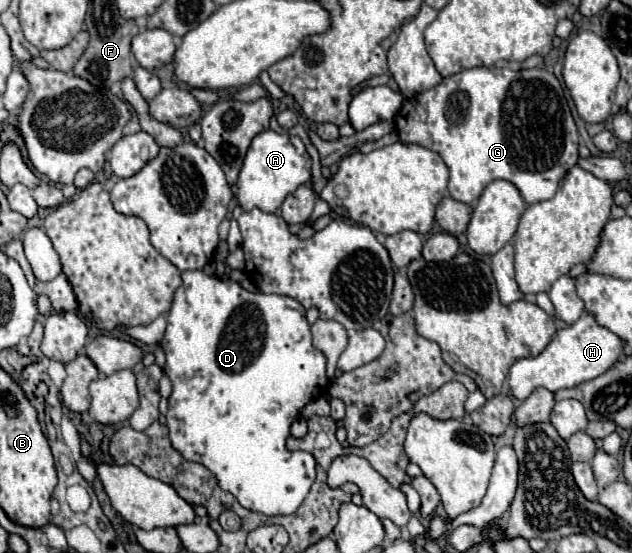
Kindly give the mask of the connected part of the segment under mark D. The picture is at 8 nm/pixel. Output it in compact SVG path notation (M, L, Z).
M183 271L181 277L183 277L183 283L175 291L173 305L167 313L167 331L159 343L167 355L167 365L163 371L173 383L173 393L169 397L169 411L165 415L167 429L169 429L169 441L183 455L183 459L205 465L217 477L219 487L229 491L245 509L257 511L263 515L291 515L293 511L297 511L297 507L303 503L305 495L309 493L313 479L315 479L315 465L317 463L315 463L313 455L307 451L289 451L285 447L285 439L289 437L291 423L299 417L301 409L309 401L313 401L317 393L325 391L329 385L329 379L325 375L327 359L311 343L311 331L309 331L309 323L305 319L305 307L291 297L249 293L239 283L233 283L233 281L221 279L221 277L213 277L213 275L205 275L203 271Z

